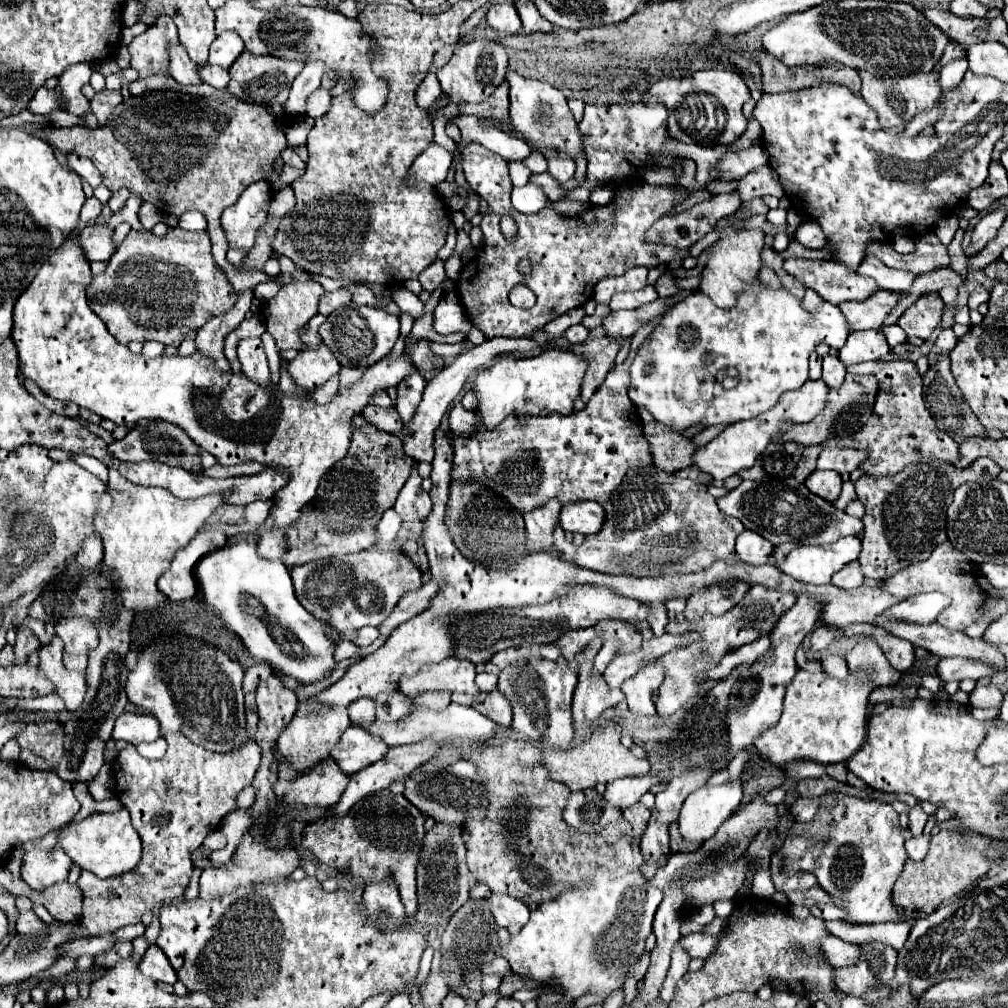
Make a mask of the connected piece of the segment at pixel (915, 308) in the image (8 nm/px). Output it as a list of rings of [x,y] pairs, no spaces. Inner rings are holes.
[[[939,294],[921,296],[913,306],[905,310],[905,314],[899,320],[899,326],[907,332],[907,336],[919,336],[923,340],[929,340],[933,330],[941,322],[943,306],[945,304],[939,298]]]

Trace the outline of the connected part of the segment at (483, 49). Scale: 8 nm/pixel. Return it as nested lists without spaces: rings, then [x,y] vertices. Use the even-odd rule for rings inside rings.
[[[469,40],[463,42],[447,64],[437,68],[437,78],[441,82],[443,92],[449,96],[453,104],[461,102],[481,102],[493,94],[493,90],[503,82],[507,68],[507,52],[501,44],[491,40]]]

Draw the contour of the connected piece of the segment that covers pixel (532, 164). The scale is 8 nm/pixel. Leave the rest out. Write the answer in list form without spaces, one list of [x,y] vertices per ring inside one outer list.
[[[531,152],[529,158],[523,160],[523,164],[533,172],[533,174],[541,174],[541,172],[547,172],[547,160],[539,154],[539,152]]]

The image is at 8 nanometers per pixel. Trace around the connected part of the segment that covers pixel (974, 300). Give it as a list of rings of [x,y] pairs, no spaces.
[[[975,286],[975,290],[969,294],[969,308],[975,310],[979,304],[989,302],[989,290],[985,286]]]

